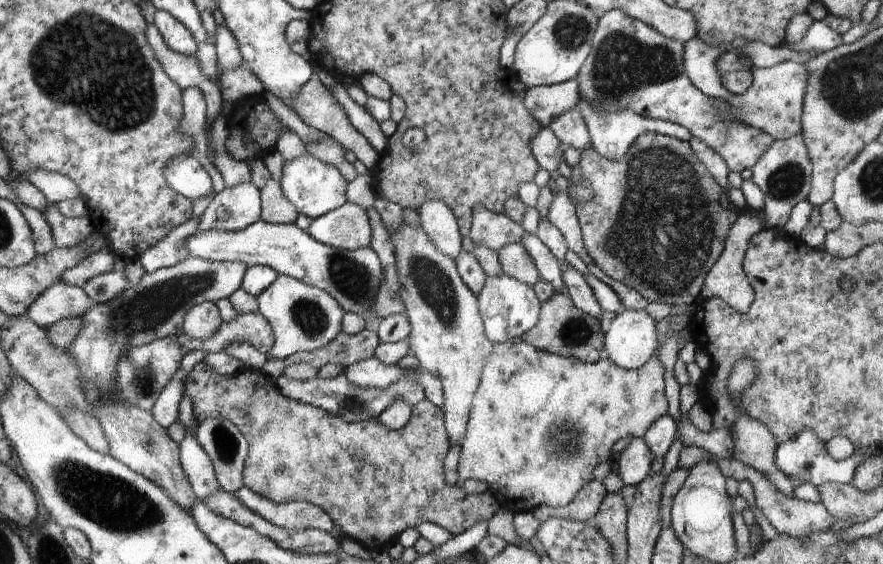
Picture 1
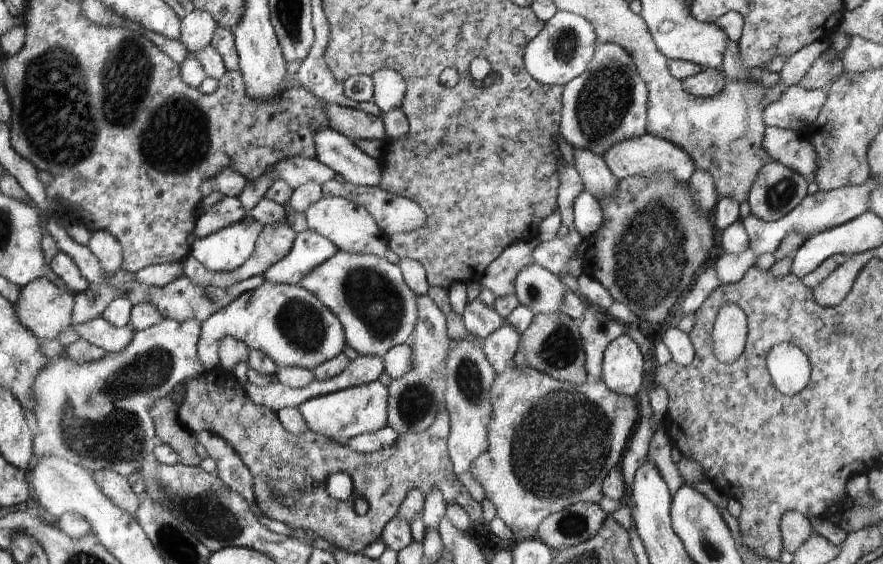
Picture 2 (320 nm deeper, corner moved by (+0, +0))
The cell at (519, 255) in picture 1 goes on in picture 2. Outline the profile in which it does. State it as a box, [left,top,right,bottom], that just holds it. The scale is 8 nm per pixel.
[515,262,568,315]

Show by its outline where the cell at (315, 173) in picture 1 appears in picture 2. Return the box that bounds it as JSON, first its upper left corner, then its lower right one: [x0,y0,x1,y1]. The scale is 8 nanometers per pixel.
[303,197,389,258]

